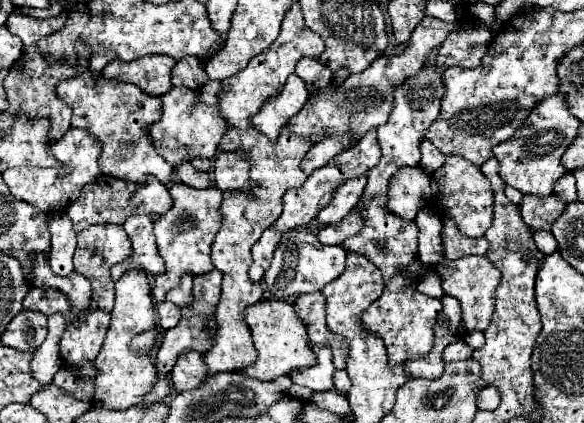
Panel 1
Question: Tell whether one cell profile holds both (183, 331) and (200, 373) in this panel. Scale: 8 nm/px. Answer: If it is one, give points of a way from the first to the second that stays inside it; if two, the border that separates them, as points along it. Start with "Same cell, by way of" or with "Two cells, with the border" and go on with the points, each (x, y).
Two cells, with the border (172, 386), (170, 375), (176, 365), (177, 355), (180, 355), (181, 351), (186, 350), (196, 350), (196, 352), (203, 355)

